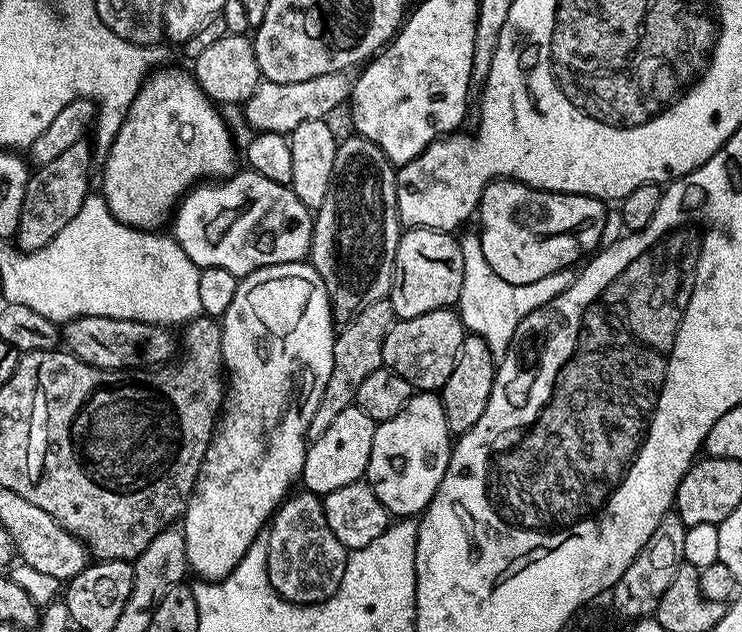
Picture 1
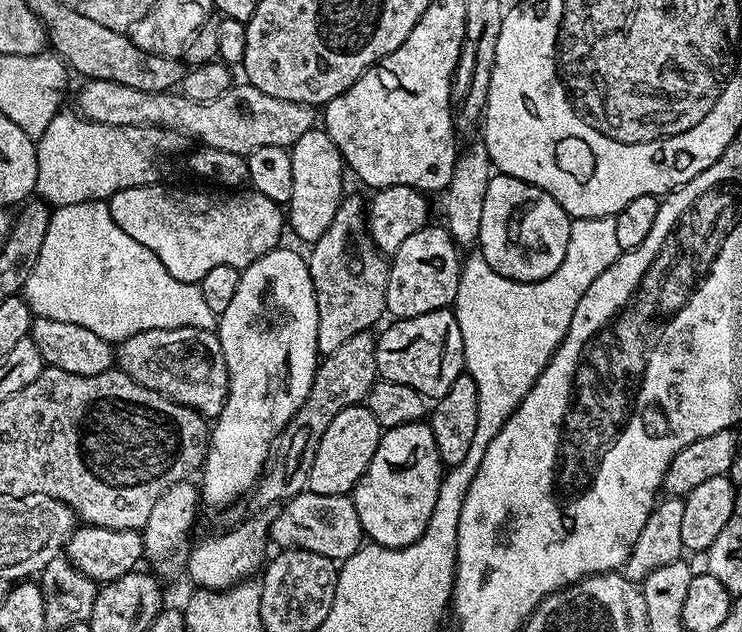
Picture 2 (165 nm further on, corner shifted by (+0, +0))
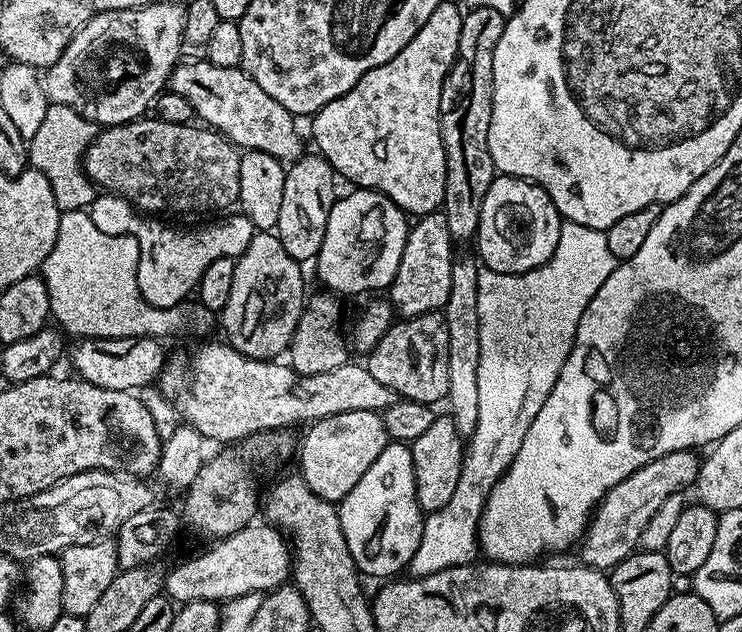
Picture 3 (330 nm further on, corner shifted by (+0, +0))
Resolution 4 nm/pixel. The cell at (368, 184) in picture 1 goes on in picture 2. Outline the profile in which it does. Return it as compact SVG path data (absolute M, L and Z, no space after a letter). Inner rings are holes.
M351 194L341 199L338 210L334 214L334 222L326 226L326 234L322 234L322 238L315 240L311 248L312 253L307 253L306 259L318 306L318 350L322 354L327 354L338 350L338 346L354 338L354 334L375 329L374 326L379 322L380 315L385 315L388 306L386 290L388 289L389 261L376 247L376 242L372 237L370 220L366 215L366 200L360 196L351 196Z

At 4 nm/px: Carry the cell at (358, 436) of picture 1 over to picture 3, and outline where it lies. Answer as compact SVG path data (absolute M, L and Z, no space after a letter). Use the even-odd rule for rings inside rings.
M350 410L346 414L327 416L315 421L308 430L304 441L301 439L298 444L299 475L303 476L304 483L314 490L314 494L333 502L343 500L354 486L358 486L358 478L370 470L374 458L378 458L390 443L383 415L370 410Z

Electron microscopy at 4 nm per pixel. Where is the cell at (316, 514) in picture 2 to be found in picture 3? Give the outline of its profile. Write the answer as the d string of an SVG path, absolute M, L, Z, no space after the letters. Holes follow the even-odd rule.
M253 522L247 524L242 530L238 530L229 536L223 536L215 541L205 552L192 556L189 560L181 562L177 568L172 568L162 580L162 592L169 600L180 606L195 604L197 600L211 600L213 602L225 602L238 598L240 595L250 594L252 591L269 593L274 588L280 587L289 579L292 567L292 553L290 545L283 532L274 524L267 522Z

